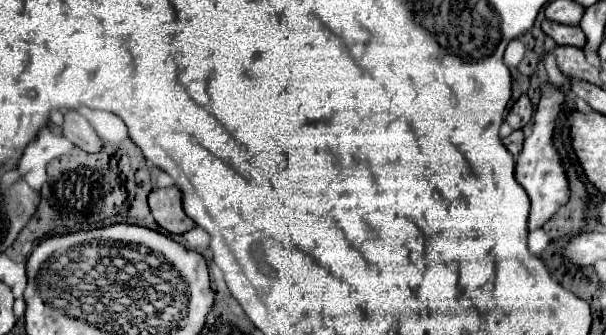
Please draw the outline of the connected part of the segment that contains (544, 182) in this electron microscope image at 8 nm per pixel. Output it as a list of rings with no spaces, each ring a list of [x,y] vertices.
[[[545,85],[543,89],[543,97],[539,101],[539,107],[533,115],[533,131],[531,135],[525,139],[523,151],[517,157],[517,165],[515,165],[515,179],[519,181],[519,185],[527,191],[529,201],[531,201],[531,209],[529,209],[529,219],[527,219],[527,227],[529,231],[535,231],[539,227],[543,227],[545,221],[551,219],[551,215],[567,203],[569,199],[569,183],[567,183],[567,175],[563,171],[561,165],[561,157],[553,147],[553,129],[555,129],[555,119],[559,115],[559,111],[563,109],[563,97],[565,91],[557,91],[551,85]]]

